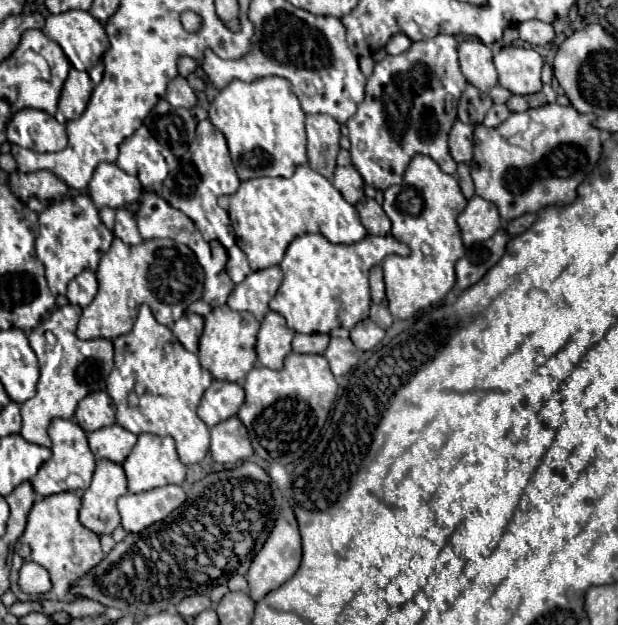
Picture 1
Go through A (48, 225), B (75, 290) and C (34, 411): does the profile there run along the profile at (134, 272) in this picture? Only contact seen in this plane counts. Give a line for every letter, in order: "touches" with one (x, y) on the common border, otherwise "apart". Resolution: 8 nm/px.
A: touches (103, 253)
B: touches (96, 292)
C: touches (88, 338)

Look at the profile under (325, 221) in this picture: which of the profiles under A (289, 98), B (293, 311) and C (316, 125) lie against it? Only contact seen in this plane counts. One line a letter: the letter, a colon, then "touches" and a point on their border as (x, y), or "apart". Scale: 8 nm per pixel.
A: touches (275, 176)
B: touches (324, 237)
C: touches (318, 172)

